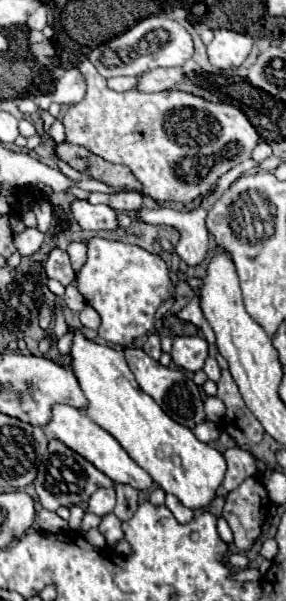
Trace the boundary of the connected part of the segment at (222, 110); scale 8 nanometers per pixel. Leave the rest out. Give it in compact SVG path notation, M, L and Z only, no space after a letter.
M88 59L80 61L78 67L84 71L88 93L86 99L72 105L62 119L66 141L82 145L110 163L130 167L142 183L146 197L158 203L192 203L204 197L220 175L252 159L260 135L234 105L210 103L184 91L118 93L106 87L106 79L100 77Z

